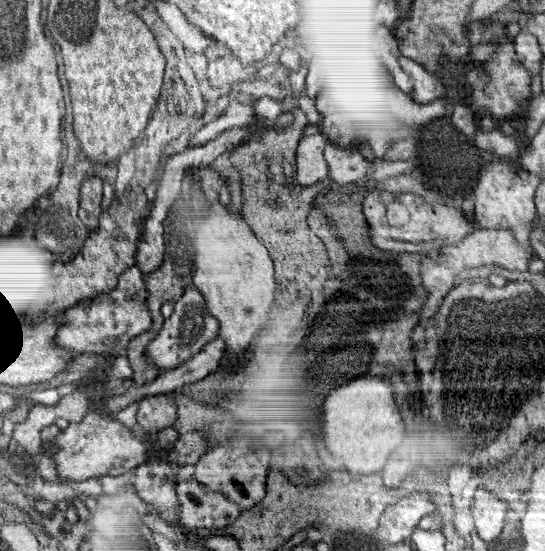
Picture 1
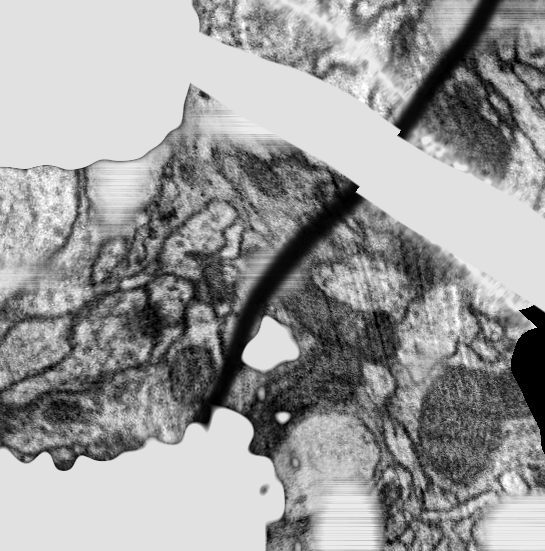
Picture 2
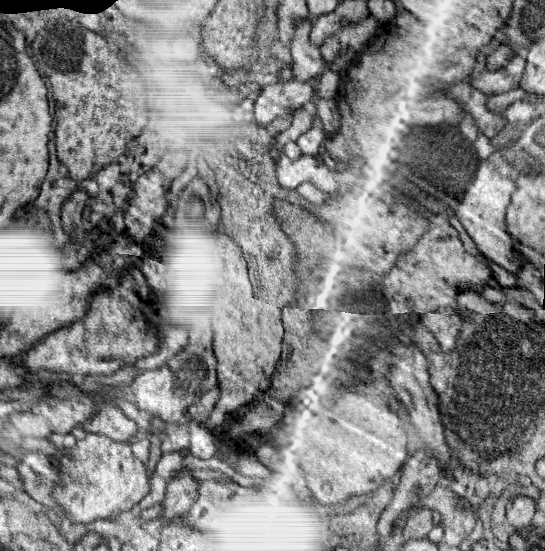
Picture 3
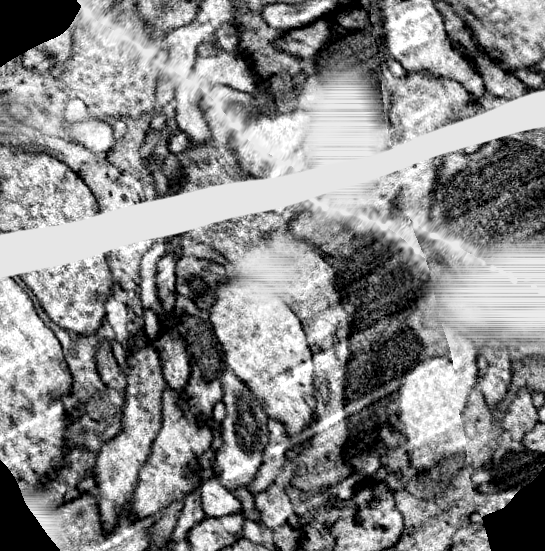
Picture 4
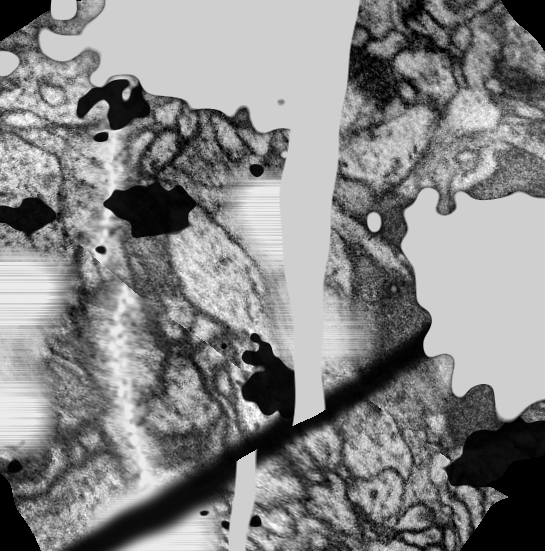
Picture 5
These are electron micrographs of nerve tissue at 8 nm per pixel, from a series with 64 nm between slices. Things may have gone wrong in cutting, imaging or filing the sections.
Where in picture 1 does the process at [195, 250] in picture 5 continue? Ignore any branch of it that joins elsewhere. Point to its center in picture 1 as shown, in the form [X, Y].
[234, 272]

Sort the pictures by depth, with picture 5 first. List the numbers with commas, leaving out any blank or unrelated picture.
5, 1, 4, 3, 2

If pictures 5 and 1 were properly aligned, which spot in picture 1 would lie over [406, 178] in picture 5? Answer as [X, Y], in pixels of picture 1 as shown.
[424, 249]

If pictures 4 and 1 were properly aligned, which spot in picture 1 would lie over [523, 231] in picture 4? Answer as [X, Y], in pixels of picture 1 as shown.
[496, 395]

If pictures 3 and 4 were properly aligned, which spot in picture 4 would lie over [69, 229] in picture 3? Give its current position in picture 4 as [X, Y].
[125, 392]

